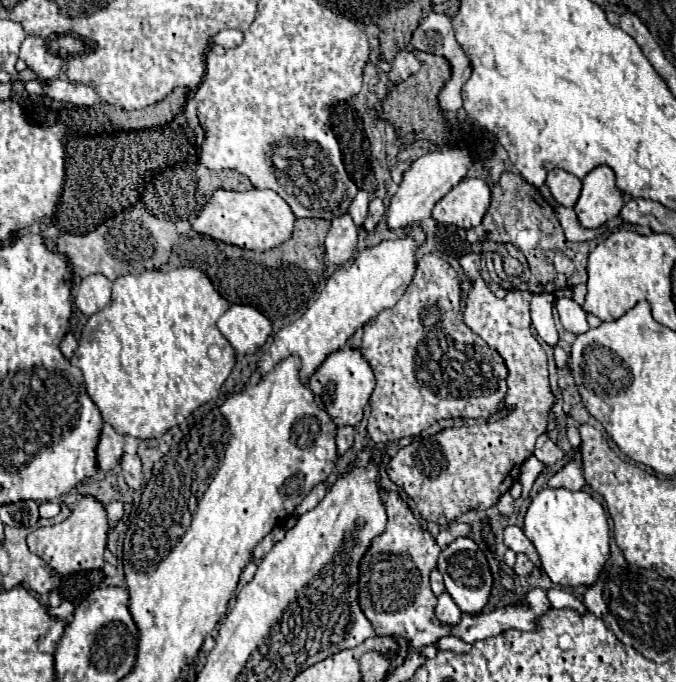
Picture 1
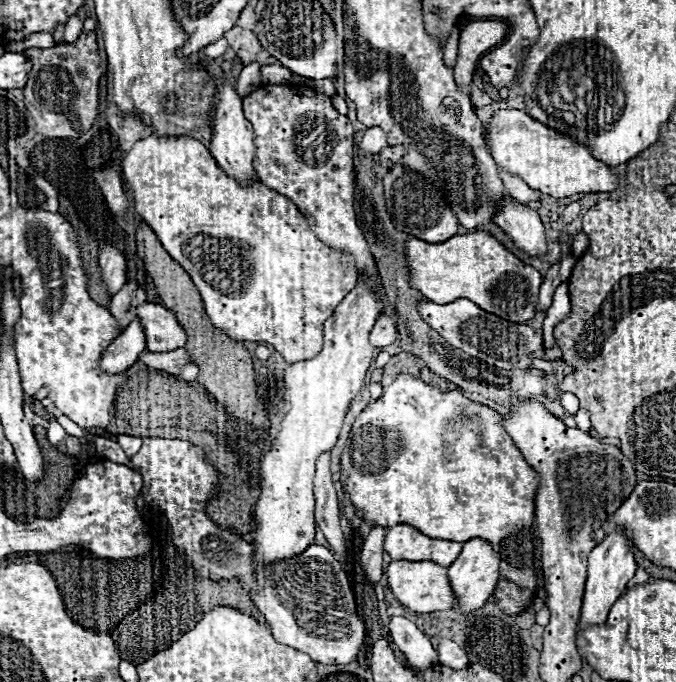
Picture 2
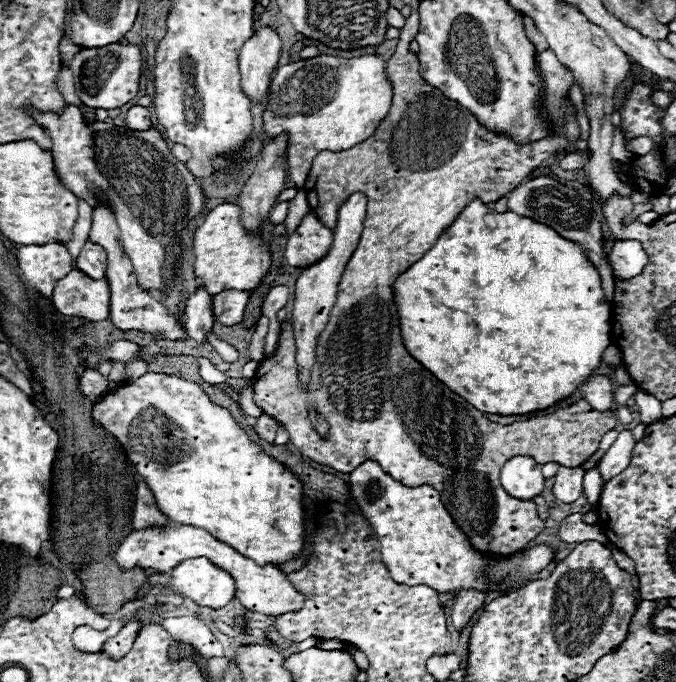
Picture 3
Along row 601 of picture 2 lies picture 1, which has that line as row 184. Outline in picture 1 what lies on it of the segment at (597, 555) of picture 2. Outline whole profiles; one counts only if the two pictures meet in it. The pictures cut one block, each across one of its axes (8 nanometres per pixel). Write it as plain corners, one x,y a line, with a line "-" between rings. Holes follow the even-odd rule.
596,166
582,180
582,194
574,206
584,228
598,228
616,218
624,206
624,194
616,186
616,174
610,166

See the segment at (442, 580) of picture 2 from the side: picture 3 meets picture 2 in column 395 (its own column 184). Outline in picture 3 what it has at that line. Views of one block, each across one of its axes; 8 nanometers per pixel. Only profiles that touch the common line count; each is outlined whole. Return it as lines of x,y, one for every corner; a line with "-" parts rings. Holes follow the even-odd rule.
190,558
180,562
172,570
170,588
208,608
222,608
236,594
234,578
208,558

